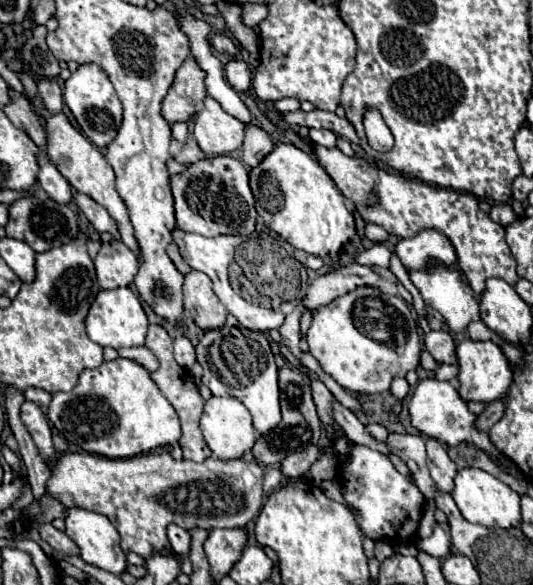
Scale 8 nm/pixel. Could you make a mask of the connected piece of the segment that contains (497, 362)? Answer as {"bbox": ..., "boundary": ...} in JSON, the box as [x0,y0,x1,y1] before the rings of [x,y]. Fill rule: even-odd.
{"bbox":[457,338,511,402],"boundary":[[[465,338],[457,348],[457,362],[459,362],[459,396],[465,402],[495,402],[503,400],[507,394],[507,388],[511,386],[511,366],[509,360],[503,356],[499,346],[491,340],[487,342],[475,342],[471,338]]]}

